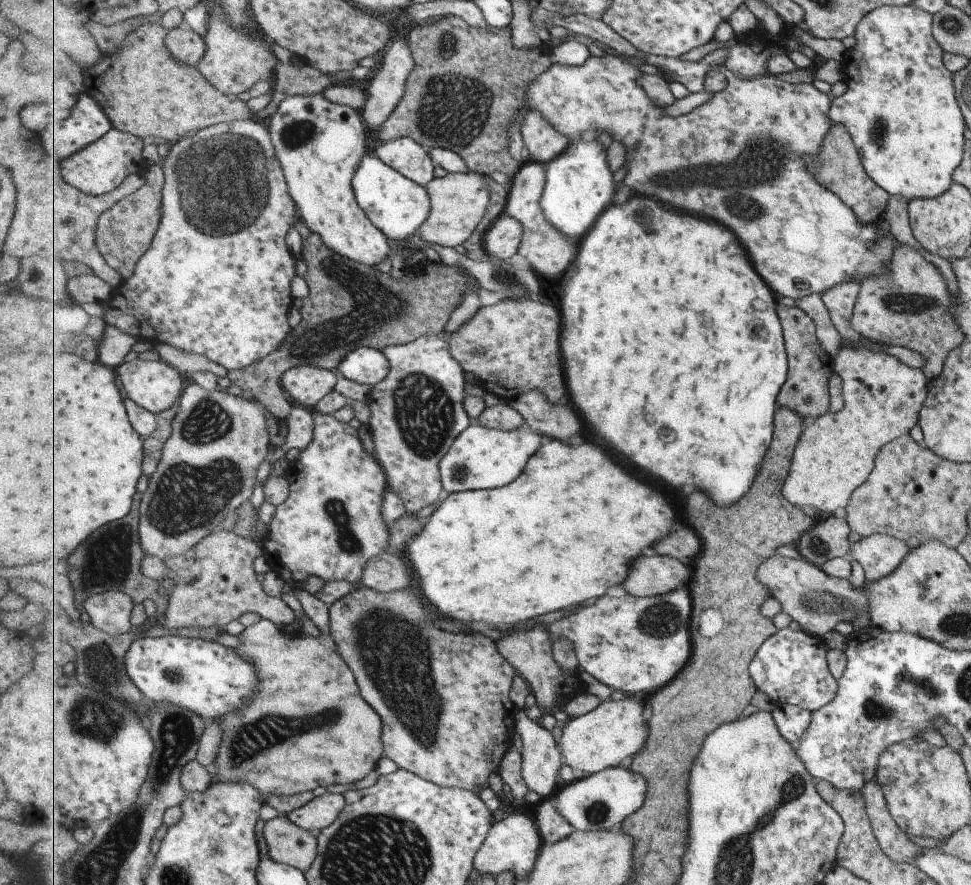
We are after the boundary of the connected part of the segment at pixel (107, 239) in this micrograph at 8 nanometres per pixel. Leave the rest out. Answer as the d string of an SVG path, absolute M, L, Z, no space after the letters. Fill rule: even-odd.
M149 163L145 186L138 192L123 198L117 202L110 211L107 211L98 221L99 250L114 270L121 274L122 278L129 280L135 274L139 260L147 254L153 242L153 236L157 234L157 228L161 224L161 192L166 185L166 175L163 163ZM139 222L139 226L137 226ZM133 228L139 230L133 230Z

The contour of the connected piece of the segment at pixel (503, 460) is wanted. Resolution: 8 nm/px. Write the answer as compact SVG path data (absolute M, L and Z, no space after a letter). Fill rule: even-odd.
M473 422L470 428L467 428L457 439L454 440L449 454L439 462L439 470L441 471L441 482L446 494L466 492L471 490L500 488L515 482L525 466L529 464L531 458L535 456L535 452L543 446L545 438L543 434L535 432L527 424L523 428L517 430L499 430L485 428L479 422Z

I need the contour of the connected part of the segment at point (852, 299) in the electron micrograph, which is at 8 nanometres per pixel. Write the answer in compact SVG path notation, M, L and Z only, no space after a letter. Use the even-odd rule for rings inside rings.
M851 278L847 282L835 284L829 290L821 292L820 298L828 312L831 324L840 338L847 342L861 342L863 346L873 346L871 341L859 336L855 330L849 328L849 318L853 312L853 306L856 302L860 290L860 281Z

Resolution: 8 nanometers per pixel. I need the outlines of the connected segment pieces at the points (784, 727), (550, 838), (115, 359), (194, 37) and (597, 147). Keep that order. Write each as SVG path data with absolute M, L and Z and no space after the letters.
M793 704L776 705L773 711L775 723L779 732L791 743L796 749L799 747L803 734L807 732L811 724L812 712Z
M556 796L541 801L540 806L536 809L535 819L538 826L541 840L544 844L554 844L571 836L576 830L571 826L569 820L561 816L557 810Z
M107 325L107 330L105 330L100 344L101 363L117 370L123 365L123 360L131 352L131 348L142 340L119 330L117 326Z
M186 25L168 30L165 44L173 58L193 68L200 65L208 50L206 38Z
M577 140L574 152L562 153L547 164L547 183L541 196L545 218L565 236L577 240L593 228L599 216L612 206L617 186L609 168L607 148L599 140Z

